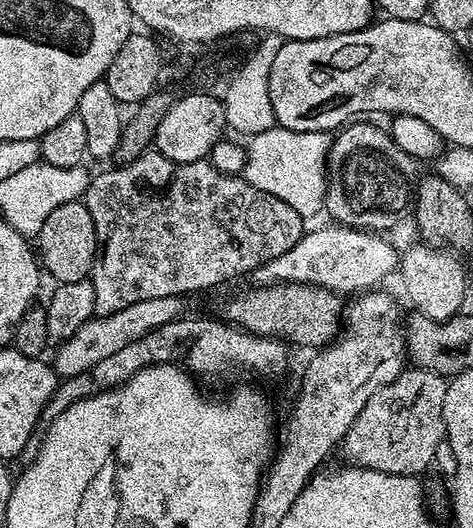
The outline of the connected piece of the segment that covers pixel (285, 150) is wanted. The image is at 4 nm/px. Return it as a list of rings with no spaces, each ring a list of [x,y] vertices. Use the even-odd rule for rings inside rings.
[[[276,124],[272,129],[252,135],[246,143],[246,166],[243,169],[242,177],[246,182],[257,188],[262,194],[277,197],[289,204],[298,215],[304,220],[311,220],[311,217],[322,213],[326,205],[327,195],[327,156],[331,150],[332,135],[328,131],[321,132],[295,132],[284,126]]]

